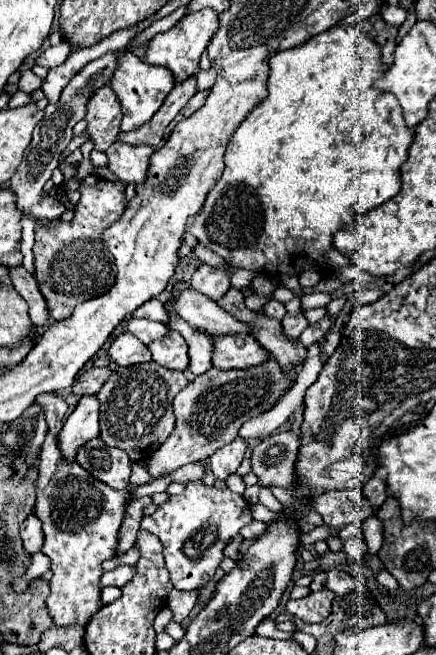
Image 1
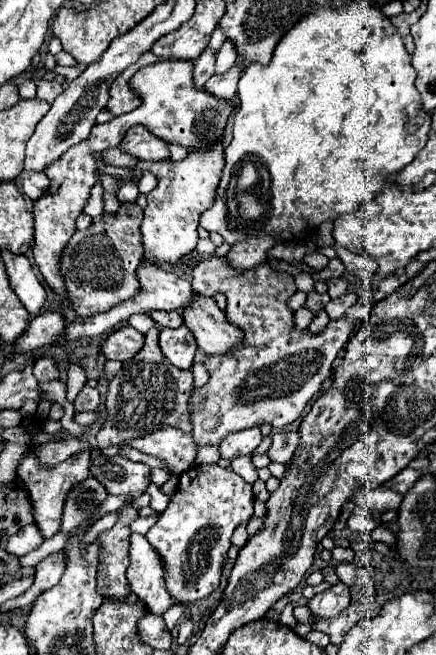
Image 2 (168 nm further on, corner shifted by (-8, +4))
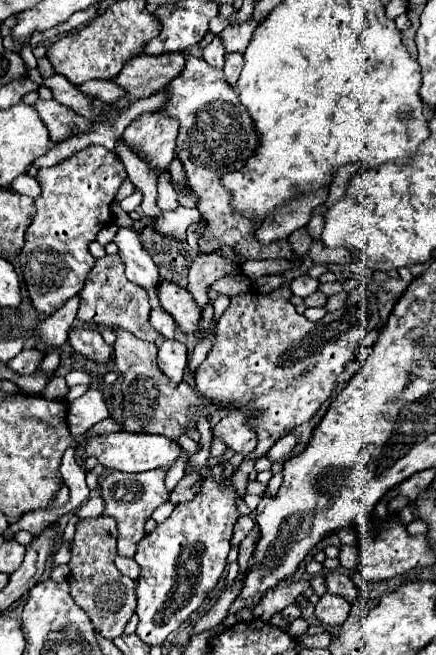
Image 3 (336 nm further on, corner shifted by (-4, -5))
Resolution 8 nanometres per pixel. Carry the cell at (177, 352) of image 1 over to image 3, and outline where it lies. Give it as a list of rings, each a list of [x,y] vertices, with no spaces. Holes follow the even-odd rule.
[[[163,340],[157,356],[159,370],[175,382],[181,382],[187,370],[187,348],[177,340]]]

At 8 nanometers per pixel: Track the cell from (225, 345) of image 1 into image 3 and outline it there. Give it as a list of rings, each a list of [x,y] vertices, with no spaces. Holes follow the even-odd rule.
[[[163,280],[163,284],[159,284],[157,298],[159,298],[163,310],[175,318],[175,322],[181,326],[183,332],[189,332],[189,334],[197,332],[201,312],[197,308],[193,296],[189,294],[189,290],[177,286],[175,282]]]

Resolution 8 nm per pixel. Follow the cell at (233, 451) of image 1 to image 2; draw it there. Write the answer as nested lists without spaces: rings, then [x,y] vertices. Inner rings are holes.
[[[259,427],[227,435],[227,439],[223,439],[223,443],[219,445],[221,457],[231,461],[231,459],[241,457],[241,455],[253,455],[253,451],[261,443],[261,439],[263,439],[263,435],[261,435]]]

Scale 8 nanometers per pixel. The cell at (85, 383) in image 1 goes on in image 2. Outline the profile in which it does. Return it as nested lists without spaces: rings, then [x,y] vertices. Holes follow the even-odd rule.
[[[85,385],[79,391],[79,395],[75,397],[73,403],[75,403],[75,413],[79,413],[79,411],[93,411],[93,409],[99,407],[99,391],[89,387],[89,385]]]

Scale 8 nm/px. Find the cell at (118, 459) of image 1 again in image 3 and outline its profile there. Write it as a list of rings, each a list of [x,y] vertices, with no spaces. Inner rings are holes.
[[[149,470],[141,474],[123,474],[113,472],[105,480],[101,480],[101,496],[105,500],[105,514],[115,518],[119,528],[117,538],[117,554],[119,556],[135,556],[137,544],[143,538],[143,526],[151,518],[151,514],[165,502],[169,502],[169,490],[165,486],[167,470]]]

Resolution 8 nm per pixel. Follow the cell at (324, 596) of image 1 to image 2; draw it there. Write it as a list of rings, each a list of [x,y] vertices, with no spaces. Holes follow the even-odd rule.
[[[337,583],[333,587],[325,589],[323,593],[315,595],[307,603],[309,611],[321,619],[329,619],[329,617],[339,615],[347,605],[349,605],[349,587],[343,583]]]

